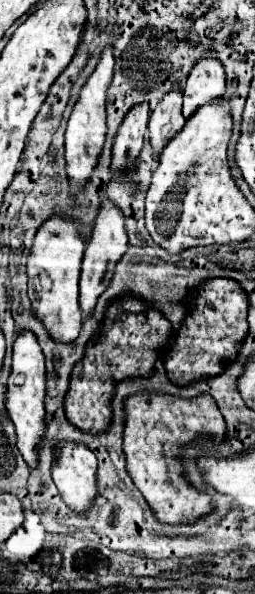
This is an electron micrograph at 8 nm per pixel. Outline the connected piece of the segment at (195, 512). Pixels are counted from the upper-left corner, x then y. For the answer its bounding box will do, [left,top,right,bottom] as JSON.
[124,391,226,523]

